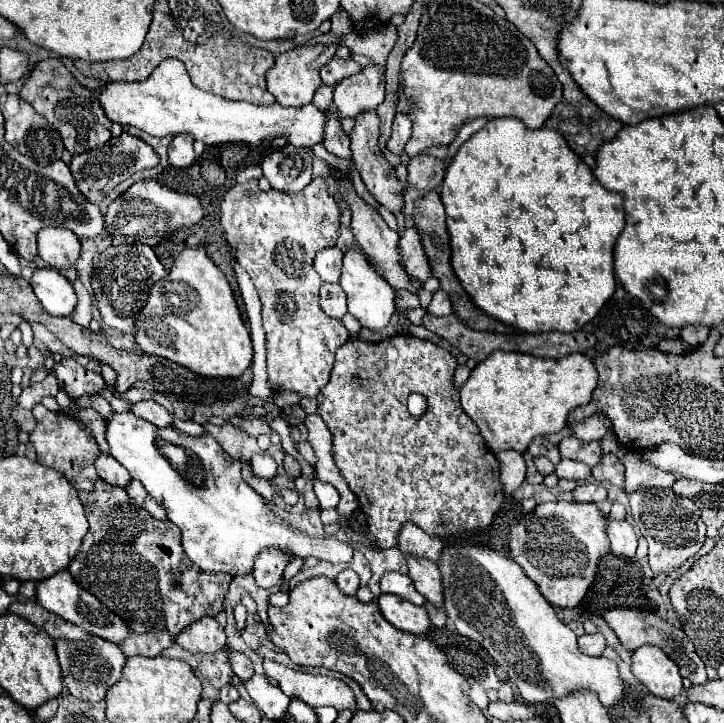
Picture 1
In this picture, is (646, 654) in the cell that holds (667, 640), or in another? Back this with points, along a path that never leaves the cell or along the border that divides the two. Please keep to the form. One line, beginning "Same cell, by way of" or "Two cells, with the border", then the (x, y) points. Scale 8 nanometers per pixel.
Two cells, with the border (632, 652), (644, 644), (658, 645), (667, 654), (667, 657), (670, 657), (677, 664), (680, 674), (683, 677)

